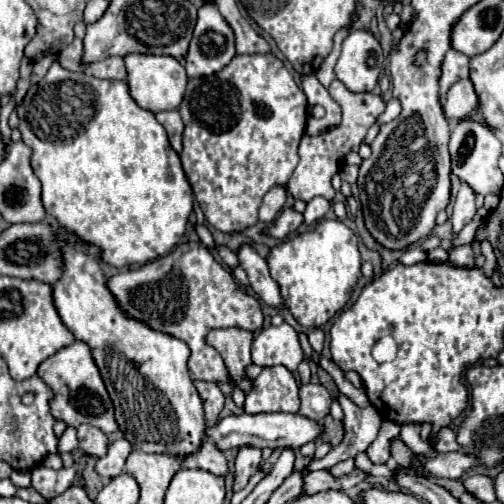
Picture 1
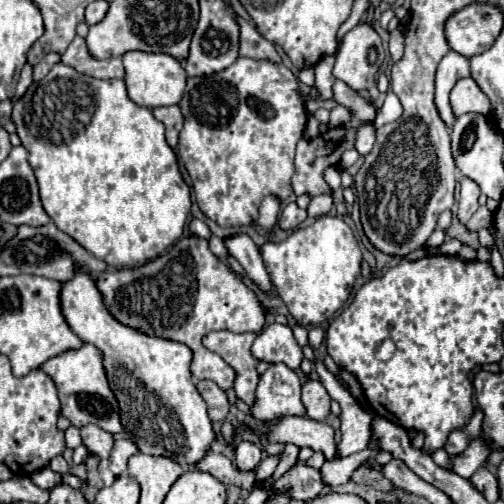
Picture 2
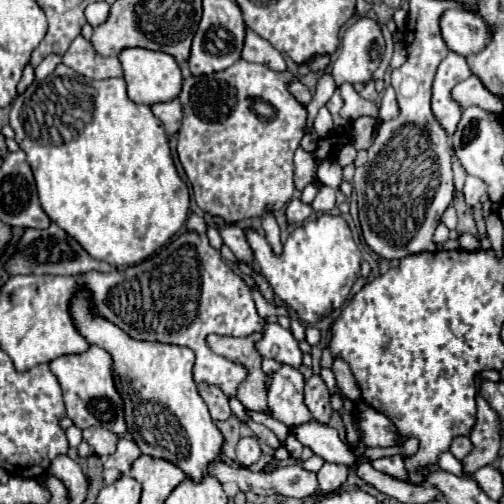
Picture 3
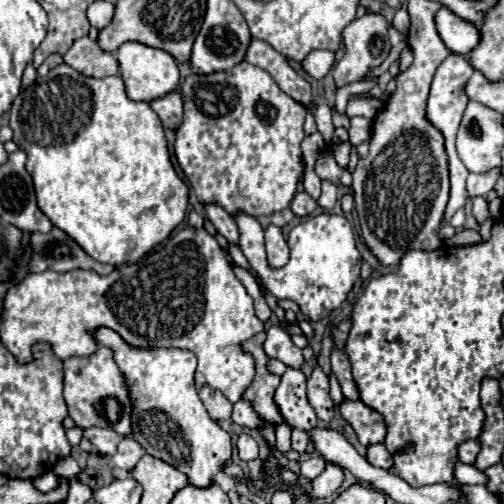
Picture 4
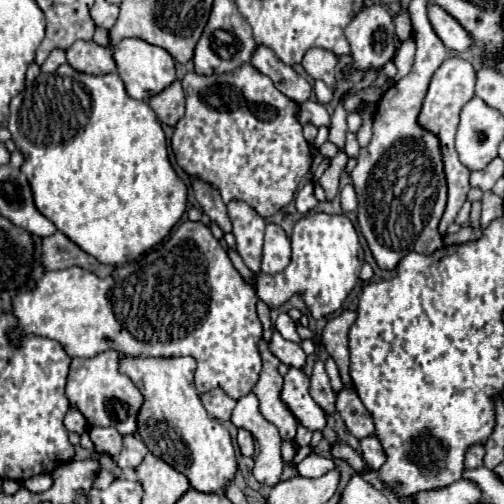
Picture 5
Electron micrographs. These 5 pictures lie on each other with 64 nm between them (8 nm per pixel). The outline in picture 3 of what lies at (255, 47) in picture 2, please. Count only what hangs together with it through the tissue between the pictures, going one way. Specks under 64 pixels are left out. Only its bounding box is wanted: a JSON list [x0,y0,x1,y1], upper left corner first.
[242,28,286,72]

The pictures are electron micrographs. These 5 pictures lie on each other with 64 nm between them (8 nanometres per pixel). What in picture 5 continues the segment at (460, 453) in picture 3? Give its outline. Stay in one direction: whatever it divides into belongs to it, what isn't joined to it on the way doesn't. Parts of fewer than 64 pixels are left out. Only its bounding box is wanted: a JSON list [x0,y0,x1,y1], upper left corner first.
[464,444,484,468]

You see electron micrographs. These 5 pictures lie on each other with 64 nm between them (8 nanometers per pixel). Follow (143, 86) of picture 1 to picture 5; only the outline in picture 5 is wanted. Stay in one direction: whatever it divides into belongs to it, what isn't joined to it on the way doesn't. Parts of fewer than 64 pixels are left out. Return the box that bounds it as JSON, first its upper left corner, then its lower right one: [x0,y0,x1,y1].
[114,38,176,100]

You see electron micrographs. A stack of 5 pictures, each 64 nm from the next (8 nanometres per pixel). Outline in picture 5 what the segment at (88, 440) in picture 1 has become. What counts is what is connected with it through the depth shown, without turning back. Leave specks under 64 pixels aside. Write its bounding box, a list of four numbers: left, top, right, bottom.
[88,428,122,458]

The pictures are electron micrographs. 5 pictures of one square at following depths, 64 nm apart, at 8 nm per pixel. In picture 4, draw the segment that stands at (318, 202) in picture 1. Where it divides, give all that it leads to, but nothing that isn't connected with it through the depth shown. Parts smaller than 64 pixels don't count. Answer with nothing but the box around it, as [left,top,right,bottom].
[316,180,338,210]

